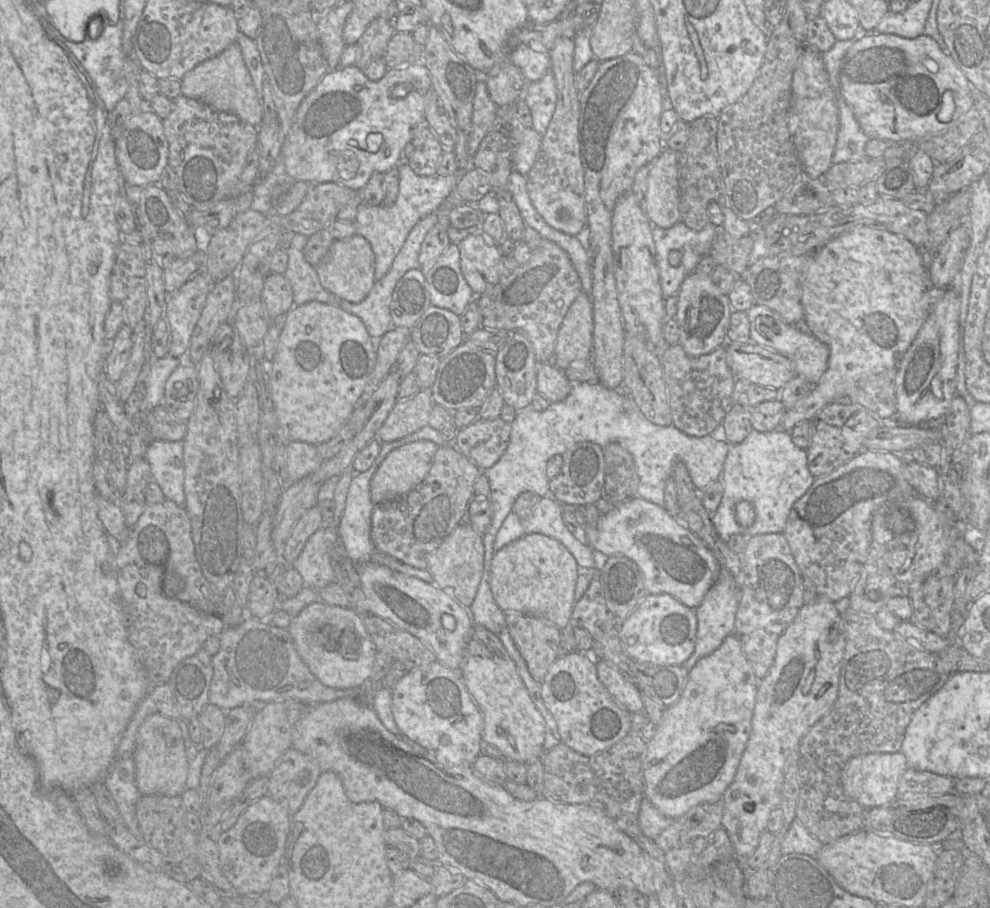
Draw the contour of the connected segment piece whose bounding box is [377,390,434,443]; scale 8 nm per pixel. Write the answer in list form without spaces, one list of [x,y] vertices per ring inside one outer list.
[[[420,390],[408,400],[397,401],[377,433],[380,443],[389,443],[411,435],[429,425],[434,402],[427,390]]]

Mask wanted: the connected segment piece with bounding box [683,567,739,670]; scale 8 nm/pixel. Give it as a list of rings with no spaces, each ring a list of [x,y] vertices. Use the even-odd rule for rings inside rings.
[[[721,567],[715,583],[694,609],[697,618],[696,641],[693,653],[683,663],[687,670],[690,670],[700,658],[715,651],[727,636],[733,634],[738,602],[737,580],[725,567]]]

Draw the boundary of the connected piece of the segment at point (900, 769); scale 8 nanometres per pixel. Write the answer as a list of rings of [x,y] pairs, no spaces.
[[[868,753],[851,758],[843,768],[841,784],[847,796],[865,809],[888,805],[897,798],[898,782],[908,768],[904,754]]]

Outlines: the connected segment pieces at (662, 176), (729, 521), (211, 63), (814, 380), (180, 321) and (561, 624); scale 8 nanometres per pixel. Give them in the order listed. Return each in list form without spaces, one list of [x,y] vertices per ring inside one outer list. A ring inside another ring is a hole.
[[[664,147],[650,164],[643,209],[649,221],[670,228],[680,220],[678,152]]]
[[[751,427],[743,442],[729,447],[720,476],[723,495],[712,514],[712,524],[725,542],[735,534],[751,537],[783,533],[794,503],[807,492],[815,479],[808,469],[807,451],[793,444],[790,432],[781,428],[759,432]],[[743,500],[749,501],[755,509],[755,521],[750,527],[739,525],[735,519],[735,507]]]
[[[236,42],[219,55],[195,66],[180,79],[180,84],[185,97],[203,102],[218,111],[232,113],[253,126],[259,127],[263,123],[263,107]]]
[[[758,304],[746,312],[749,320],[750,341],[774,350],[787,357],[794,364],[795,373],[806,379],[812,386],[816,385],[828,366],[829,348],[810,333],[804,333],[795,326],[787,324],[775,311]]]
[[[200,271],[175,292],[171,294],[166,293],[165,319],[167,320],[170,329],[169,355],[179,358],[189,349],[193,330],[213,285],[214,283],[208,272]]]
[[[527,534],[493,554],[489,585],[492,596],[503,611],[544,618],[560,630],[569,625],[578,565],[571,553],[557,540],[542,534]]]

